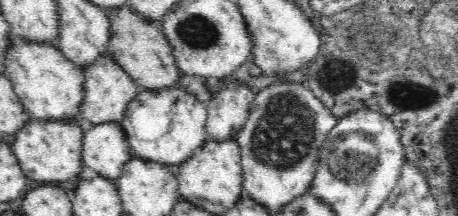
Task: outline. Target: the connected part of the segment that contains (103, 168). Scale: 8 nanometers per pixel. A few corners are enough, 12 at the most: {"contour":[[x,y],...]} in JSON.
{"contour":[[120,122],[86,127],[83,165],[117,181],[131,159]]}

